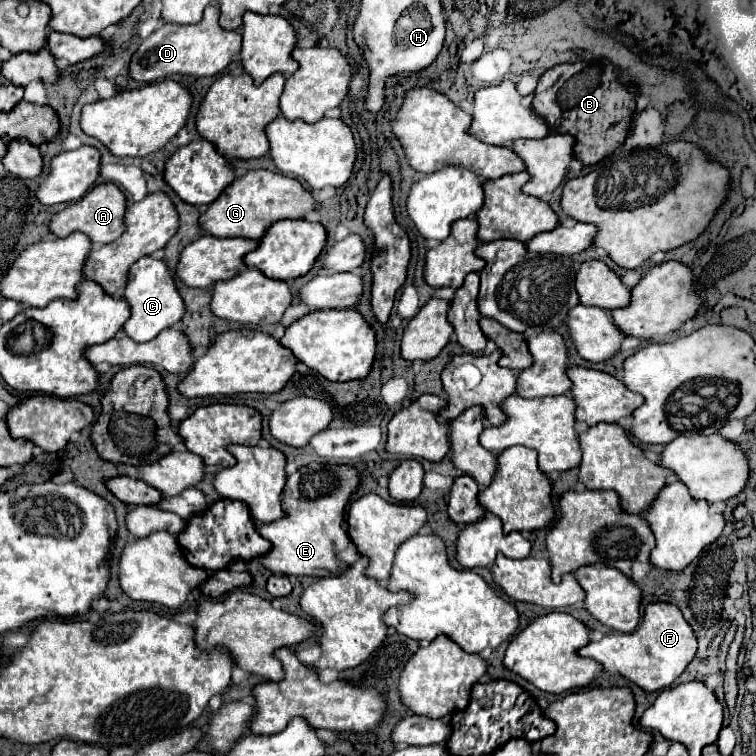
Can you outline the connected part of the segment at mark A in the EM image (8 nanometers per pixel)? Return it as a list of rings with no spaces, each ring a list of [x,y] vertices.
[[[101,182],[95,188],[91,188],[81,200],[73,202],[65,210],[57,212],[53,216],[49,228],[59,238],[69,236],[71,232],[79,230],[79,232],[85,232],[95,246],[103,246],[103,244],[113,242],[125,230],[125,208],[127,208],[127,200],[125,200],[123,192],[111,182]]]

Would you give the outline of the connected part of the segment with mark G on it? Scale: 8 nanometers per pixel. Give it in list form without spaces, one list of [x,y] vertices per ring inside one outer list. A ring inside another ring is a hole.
[[[251,170],[245,176],[237,178],[225,192],[219,196],[217,202],[209,206],[205,214],[201,214],[201,226],[205,232],[211,232],[217,238],[253,238],[259,240],[271,224],[283,218],[305,218],[311,210],[317,208],[317,200],[311,192],[303,190],[301,182],[271,170]]]

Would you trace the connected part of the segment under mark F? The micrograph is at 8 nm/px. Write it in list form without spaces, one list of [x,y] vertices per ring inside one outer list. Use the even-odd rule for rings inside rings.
[[[667,602],[649,604],[645,608],[645,616],[641,626],[631,634],[611,634],[617,638],[615,644],[609,638],[601,638],[599,642],[591,642],[579,650],[581,656],[593,658],[603,664],[605,672],[619,672],[621,676],[629,678],[637,686],[647,692],[663,690],[671,686],[671,682],[681,676],[687,664],[693,660],[697,652],[697,638],[691,626],[685,622],[681,610]]]

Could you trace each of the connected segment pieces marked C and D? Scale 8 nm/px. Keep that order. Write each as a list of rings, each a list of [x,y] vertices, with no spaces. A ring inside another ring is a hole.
[[[143,256],[141,260],[137,260],[137,264],[131,266],[129,282],[127,288],[123,290],[123,298],[127,298],[127,302],[131,304],[131,318],[125,324],[125,332],[135,342],[147,342],[149,336],[157,336],[161,330],[175,326],[185,314],[185,302],[177,292],[167,262],[151,256]],[[133,334],[149,334],[149,336],[133,336]]]
[[[209,4],[205,8],[203,20],[199,24],[163,24],[149,38],[145,38],[139,50],[131,58],[129,74],[139,82],[155,82],[171,74],[191,74],[191,76],[215,76],[231,64],[231,60],[241,52],[241,34],[229,32],[219,26],[219,8]]]

